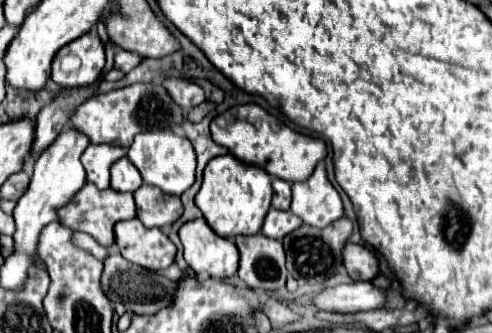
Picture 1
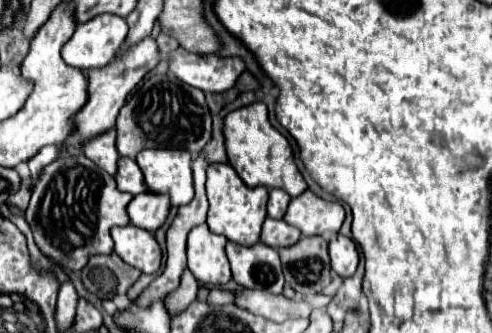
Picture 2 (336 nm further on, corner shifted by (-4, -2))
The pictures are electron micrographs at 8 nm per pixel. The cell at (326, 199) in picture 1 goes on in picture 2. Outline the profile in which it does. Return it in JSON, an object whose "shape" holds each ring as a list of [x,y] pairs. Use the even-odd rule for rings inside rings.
{"shape":[[[308,189],[290,201],[284,221],[298,227],[302,235],[330,237],[342,227],[344,207],[336,201],[324,201]]]}

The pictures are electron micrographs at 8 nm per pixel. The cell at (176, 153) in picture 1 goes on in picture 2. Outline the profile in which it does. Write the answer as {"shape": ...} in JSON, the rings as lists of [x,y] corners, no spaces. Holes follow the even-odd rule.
{"shape":[[[144,149],[136,163],[144,173],[144,183],[152,193],[170,197],[170,205],[182,207],[194,197],[192,157],[180,149]]]}

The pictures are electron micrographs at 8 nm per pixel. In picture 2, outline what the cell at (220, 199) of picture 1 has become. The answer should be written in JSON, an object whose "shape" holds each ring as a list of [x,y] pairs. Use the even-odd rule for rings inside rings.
{"shape":[[[214,163],[208,167],[208,181],[206,181],[206,195],[208,195],[208,227],[216,235],[224,235],[228,241],[238,245],[250,247],[258,243],[260,229],[266,219],[266,203],[268,203],[268,189],[266,187],[246,187],[238,173],[228,163]]]}

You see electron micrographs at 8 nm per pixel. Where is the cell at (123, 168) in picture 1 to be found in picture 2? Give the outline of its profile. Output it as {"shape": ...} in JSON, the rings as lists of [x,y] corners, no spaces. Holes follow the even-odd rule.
{"shape":[[[120,157],[118,159],[118,173],[116,173],[116,183],[120,191],[138,195],[146,191],[146,185],[142,183],[142,171],[138,171],[138,163],[130,157]]]}

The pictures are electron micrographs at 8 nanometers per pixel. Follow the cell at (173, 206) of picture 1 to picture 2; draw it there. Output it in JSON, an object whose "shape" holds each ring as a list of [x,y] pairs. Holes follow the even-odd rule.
{"shape":[[[146,191],[146,193],[136,195],[128,203],[126,211],[128,211],[132,225],[154,233],[158,227],[162,227],[162,223],[168,217],[170,199],[166,199],[166,195],[154,195],[154,193]]]}

